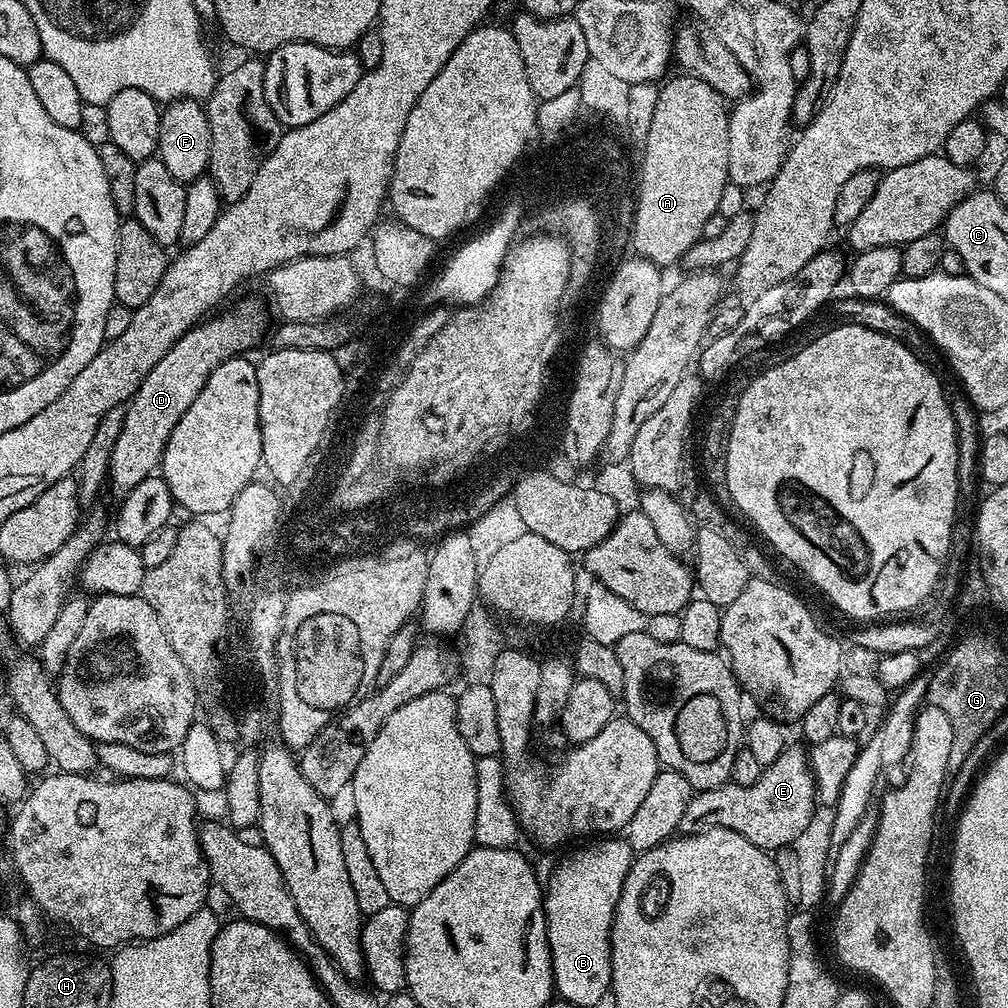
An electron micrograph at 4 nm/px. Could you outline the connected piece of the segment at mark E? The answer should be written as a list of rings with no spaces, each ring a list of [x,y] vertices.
[[[785,747],[778,762],[763,769],[758,782],[750,786],[729,782],[712,790],[695,793],[686,806],[679,831],[683,835],[692,835],[714,828],[734,830],[769,854],[776,853],[779,848],[795,845],[795,840],[811,826],[812,815],[818,809],[816,783],[808,764],[808,752],[800,748]]]

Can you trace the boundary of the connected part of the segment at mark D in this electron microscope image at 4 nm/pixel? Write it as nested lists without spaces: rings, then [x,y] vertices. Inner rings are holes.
[[[240,302],[214,320],[205,319],[174,342],[166,358],[146,374],[131,400],[127,401],[128,413],[110,454],[106,483],[109,489],[112,487],[117,492],[117,497],[123,498],[138,486],[138,482],[159,469],[166,442],[174,426],[178,426],[178,418],[190,410],[190,402],[198,398],[202,386],[206,386],[206,378],[210,378],[217,366],[230,357],[248,354],[263,336],[265,339],[269,328],[268,316],[258,303]]]

